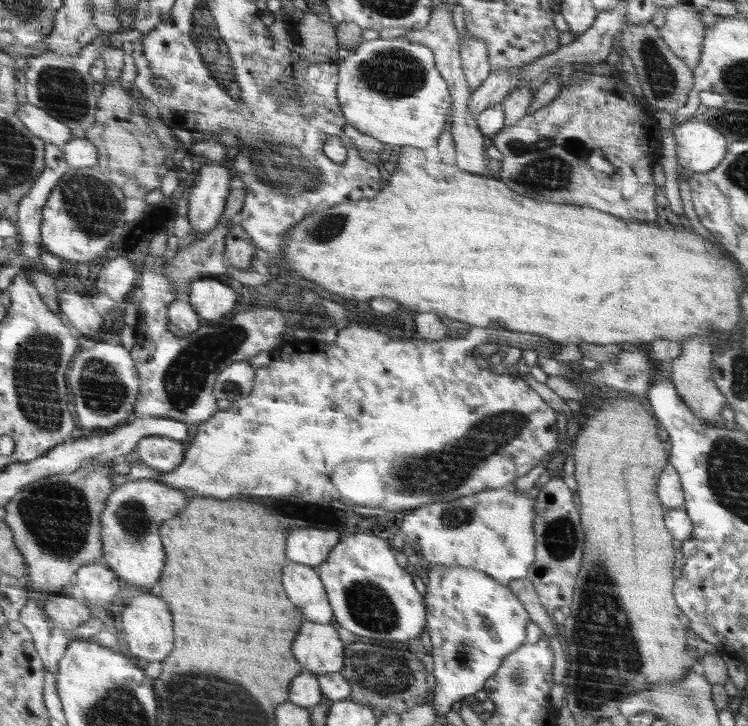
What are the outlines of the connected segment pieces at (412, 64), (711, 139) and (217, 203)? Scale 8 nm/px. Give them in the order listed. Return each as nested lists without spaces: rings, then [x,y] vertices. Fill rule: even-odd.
[[[403,37],[362,40],[353,55],[340,60],[340,100],[344,100],[344,116],[362,134],[368,134],[398,152],[404,145],[426,150],[438,144],[438,137],[446,125],[450,88],[440,75],[432,50],[420,42],[410,42]]]
[[[692,117],[670,128],[676,140],[677,164],[690,172],[708,172],[719,166],[730,140],[714,125]]]
[[[208,161],[189,183],[188,219],[198,238],[218,225],[230,192],[232,170],[224,162]]]

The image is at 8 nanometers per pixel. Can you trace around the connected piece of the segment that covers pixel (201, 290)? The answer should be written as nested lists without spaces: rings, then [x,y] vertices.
[[[204,277],[192,281],[186,297],[196,314],[206,320],[218,320],[236,304],[236,292],[219,278]]]

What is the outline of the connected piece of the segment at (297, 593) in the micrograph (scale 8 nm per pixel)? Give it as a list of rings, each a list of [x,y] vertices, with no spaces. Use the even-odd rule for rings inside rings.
[[[290,562],[288,568],[284,568],[284,588],[288,588],[292,602],[304,608],[304,616],[308,616],[308,620],[320,624],[334,621],[335,612],[331,608],[330,598],[315,568]]]

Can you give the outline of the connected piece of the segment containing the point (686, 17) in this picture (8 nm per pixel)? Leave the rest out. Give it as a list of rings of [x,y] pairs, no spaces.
[[[688,4],[668,7],[665,20],[665,24],[658,28],[664,43],[688,67],[698,67],[706,28],[700,19],[700,8]]]

